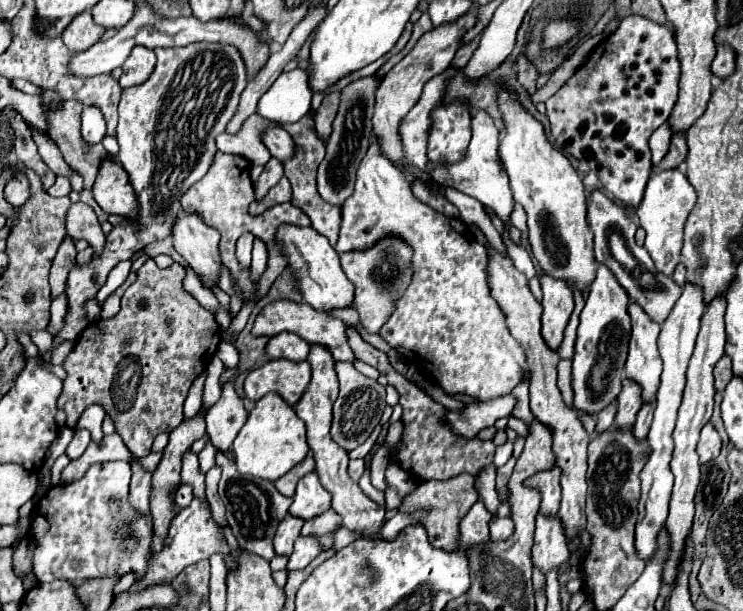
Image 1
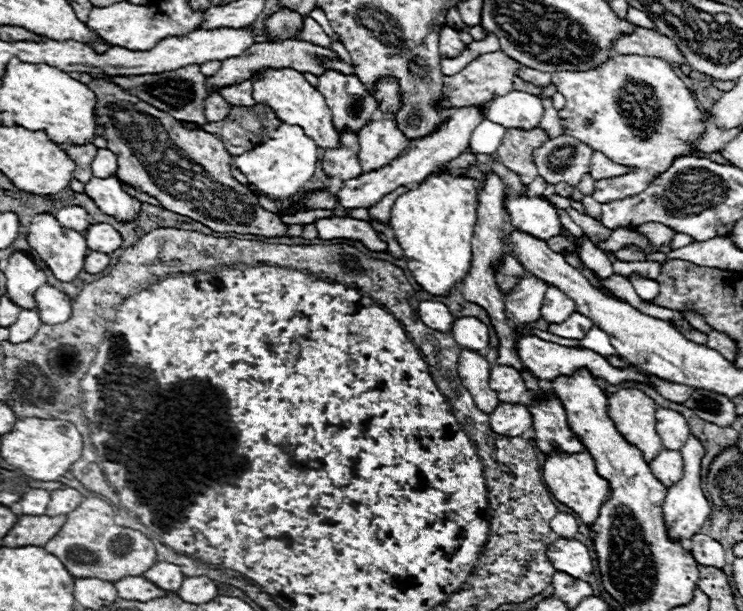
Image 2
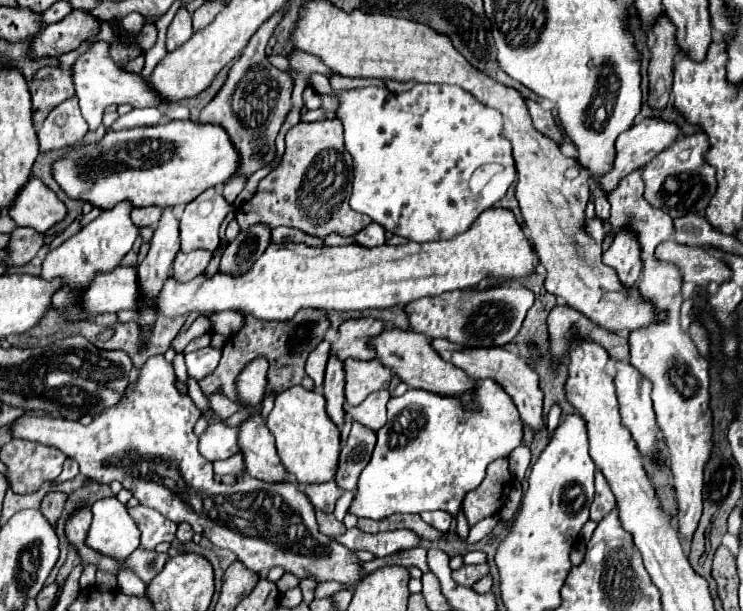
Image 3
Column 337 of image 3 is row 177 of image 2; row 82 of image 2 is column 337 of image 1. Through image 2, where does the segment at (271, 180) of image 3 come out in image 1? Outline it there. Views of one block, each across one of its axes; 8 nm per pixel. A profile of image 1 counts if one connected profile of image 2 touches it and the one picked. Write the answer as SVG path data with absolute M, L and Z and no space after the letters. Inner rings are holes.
M334 90L328 96L324 96L322 106L316 112L316 118L314 118L314 122L316 122L316 134L318 134L318 138L322 142L326 142L328 136L330 136L330 132L332 132L332 122L336 118L338 106L340 106L340 94L342 94L342 90Z

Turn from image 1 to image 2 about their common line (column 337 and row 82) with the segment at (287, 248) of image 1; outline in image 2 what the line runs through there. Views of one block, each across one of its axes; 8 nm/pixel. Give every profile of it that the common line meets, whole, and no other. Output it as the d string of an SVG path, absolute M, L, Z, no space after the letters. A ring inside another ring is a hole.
M262 68L260 78L252 80L252 96L258 104L268 104L286 124L296 124L306 130L306 134L318 146L332 148L338 144L338 130L332 124L332 114L324 96L312 84L308 84L300 72L292 68Z

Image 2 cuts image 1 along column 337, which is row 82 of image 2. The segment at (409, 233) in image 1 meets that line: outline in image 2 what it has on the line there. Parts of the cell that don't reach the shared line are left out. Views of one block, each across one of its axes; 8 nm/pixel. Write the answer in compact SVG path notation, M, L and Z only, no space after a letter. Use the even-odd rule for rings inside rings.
M246 80L238 86L228 86L228 88L222 88L220 94L234 106L254 106L254 98L252 98L252 82Z

